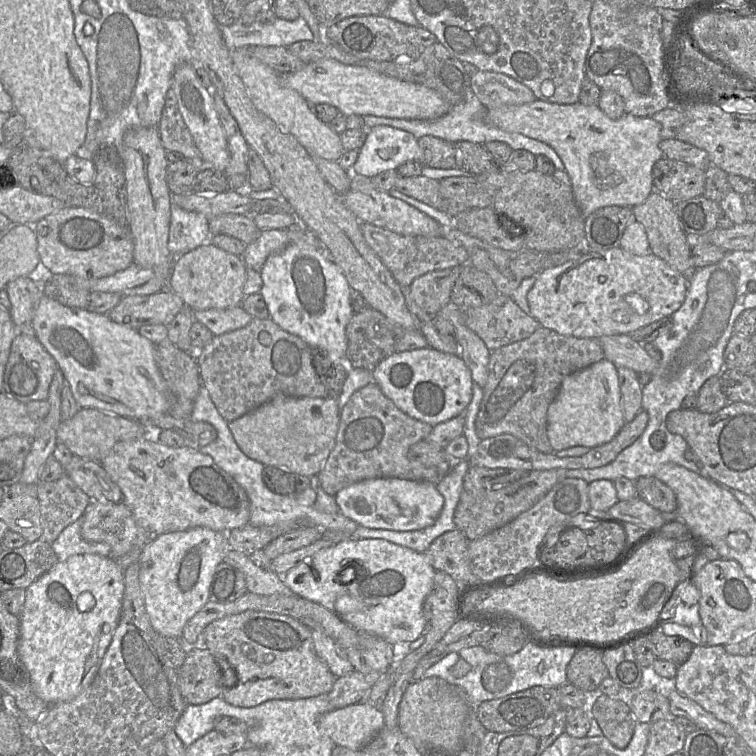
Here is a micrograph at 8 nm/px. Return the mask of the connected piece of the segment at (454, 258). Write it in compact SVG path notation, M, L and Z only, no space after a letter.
M366 222L360 223L360 229L369 247L388 268L400 287L410 286L416 278L428 272L469 264L466 249L442 236L403 236Z

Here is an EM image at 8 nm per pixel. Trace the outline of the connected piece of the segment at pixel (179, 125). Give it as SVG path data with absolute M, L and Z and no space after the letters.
M177 107L164 108L160 122L158 124L158 130L160 133L161 142L165 150L179 153L184 158L190 160L198 171L212 169L211 164L203 160L202 155L195 145L191 133L185 125Z

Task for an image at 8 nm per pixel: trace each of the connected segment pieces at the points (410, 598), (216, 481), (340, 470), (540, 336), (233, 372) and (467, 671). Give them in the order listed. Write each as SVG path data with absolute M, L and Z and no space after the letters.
M347 538L337 544L334 544L331 547L319 550L310 559L298 564L281 576L285 585L291 590L294 595L321 605L325 609L336 614L343 622L358 632L369 633L393 645L398 642L413 642L418 639L419 636L423 633L425 626L423 603L433 588L435 572L436 570L432 567L425 553L416 552L412 549L391 543L383 539Z
M150 434L137 440L116 443L101 465L120 487L123 503L130 508L138 525L155 535L196 527L228 533L249 523L250 504L245 491L209 455L198 449L168 446Z
M375 382L358 389L340 409L340 422L335 446L317 474L320 487L327 494L334 496L338 491L353 483L372 478L392 477L427 481L437 485L445 476L442 471L437 467L426 467L411 462L407 457L409 448L426 439L432 429L431 424L412 418L401 411Z
M543 326L524 340L491 351L488 378L476 417L478 437L483 440L500 434L511 434L539 452L552 454L554 450L547 436L547 410L557 396L562 380L567 375L604 358L604 351L598 339L565 336Z
M254 317L240 329L214 335L197 360L204 385L217 410L233 421L276 396L325 398L328 391L313 365L312 347L282 329L272 318Z
M527 641L523 648L512 655L499 655L482 646L463 648L452 652L428 668L422 678L438 677L460 687L473 706L505 697L534 686L558 688L567 681L566 667L576 650L570 647L540 648Z

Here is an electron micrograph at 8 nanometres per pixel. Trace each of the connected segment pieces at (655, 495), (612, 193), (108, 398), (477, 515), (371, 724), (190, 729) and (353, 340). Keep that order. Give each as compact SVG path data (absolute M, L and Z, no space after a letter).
M654 476L640 477L634 481L638 496L663 514L677 516L677 499L672 489Z
M534 102L487 109L485 122L503 131L519 133L550 146L562 160L568 173L576 203L583 218L599 208L634 208L655 190L652 169L664 157L659 144L661 125L652 118L625 114L612 120L598 107L575 104Z
M46 295L40 299L31 325L35 337L55 359L69 382L80 409L97 409L136 421L151 421L155 416L171 415L169 411L174 404L174 396L158 367L155 344L135 329L118 324L105 314L64 306Z
M470 466L464 477L460 500L453 516L456 529L469 541L484 536L530 509L562 479L564 478L561 478L558 469L513 470Z
M356 703L323 714L318 727L336 746L359 750L385 727L384 715L375 705Z
M221 696L203 704L187 704L173 731L188 747L214 729L217 718L233 716L233 712L246 712L246 708L240 707L238 710Z
M366 306L361 311L353 314L346 327L347 359L354 368L373 371L381 361L396 352L396 342L404 331L381 312L371 306Z

